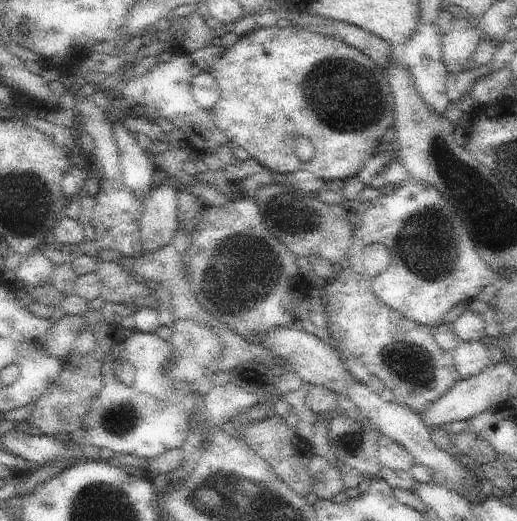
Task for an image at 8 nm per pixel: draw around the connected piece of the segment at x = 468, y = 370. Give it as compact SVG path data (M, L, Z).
M460 341L452 355L459 379L476 376L494 360L492 348L480 341Z

